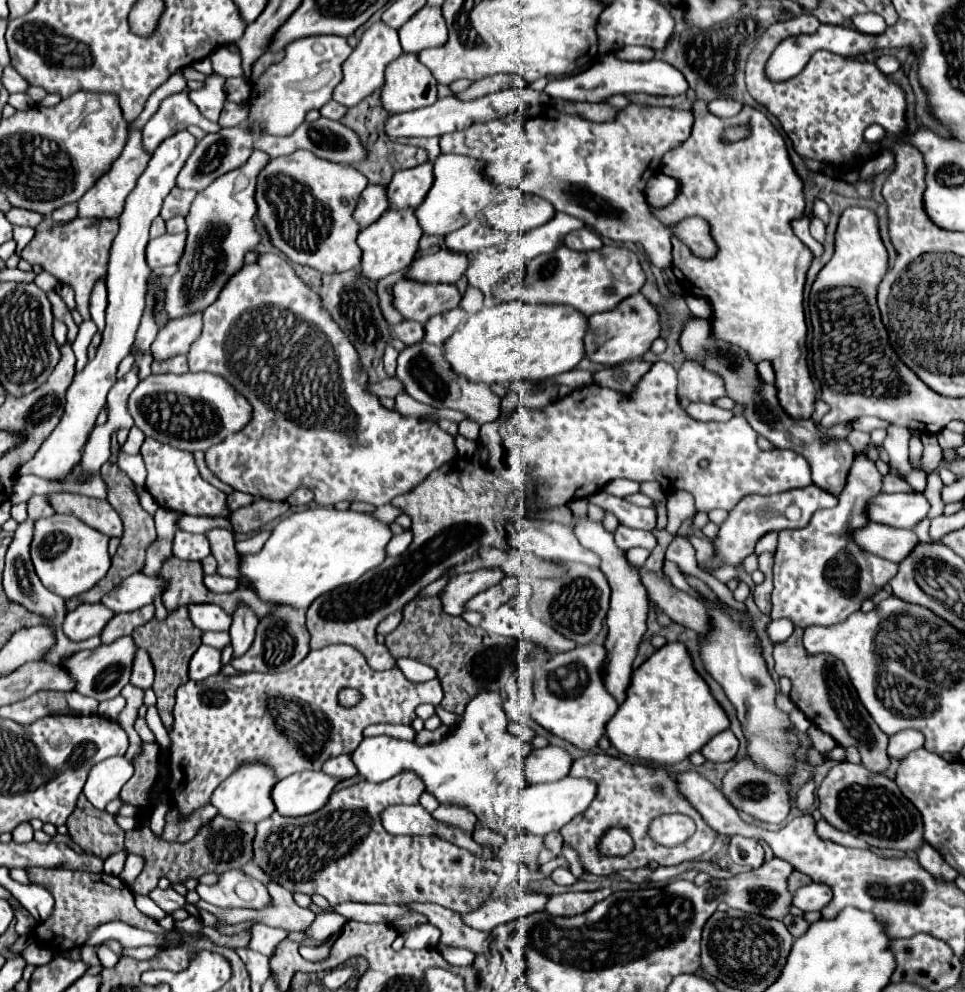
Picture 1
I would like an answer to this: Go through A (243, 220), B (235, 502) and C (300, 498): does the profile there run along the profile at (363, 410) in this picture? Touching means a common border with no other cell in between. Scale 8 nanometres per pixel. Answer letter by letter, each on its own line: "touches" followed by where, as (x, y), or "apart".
A: touches (223, 287)
B: touches (245, 493)
C: touches (301, 487)

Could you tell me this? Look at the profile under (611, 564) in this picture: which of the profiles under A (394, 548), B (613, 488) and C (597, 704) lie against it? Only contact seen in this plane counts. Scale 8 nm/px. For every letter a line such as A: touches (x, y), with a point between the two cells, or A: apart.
A: apart
B: apart
C: touches (605, 685)

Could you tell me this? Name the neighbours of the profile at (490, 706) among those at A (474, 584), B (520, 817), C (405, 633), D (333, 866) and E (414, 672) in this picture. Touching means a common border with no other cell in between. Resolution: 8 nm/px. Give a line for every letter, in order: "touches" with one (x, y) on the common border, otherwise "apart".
A: apart
B: touches (498, 816)
C: touches (474, 698)
D: touches (395, 775)
E: apart

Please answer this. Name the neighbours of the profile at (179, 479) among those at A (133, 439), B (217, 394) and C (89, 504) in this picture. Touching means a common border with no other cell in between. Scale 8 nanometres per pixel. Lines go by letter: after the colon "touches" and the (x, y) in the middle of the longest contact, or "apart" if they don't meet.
A: touches (141, 445)
B: touches (169, 444)
C: apart

